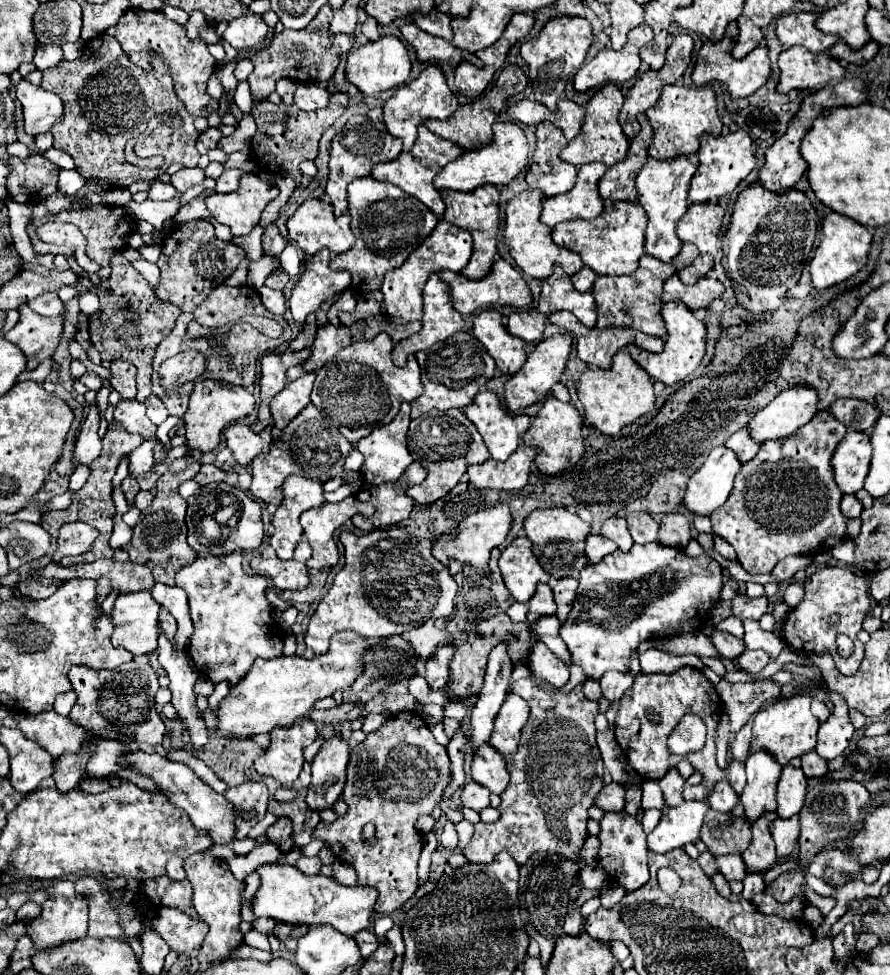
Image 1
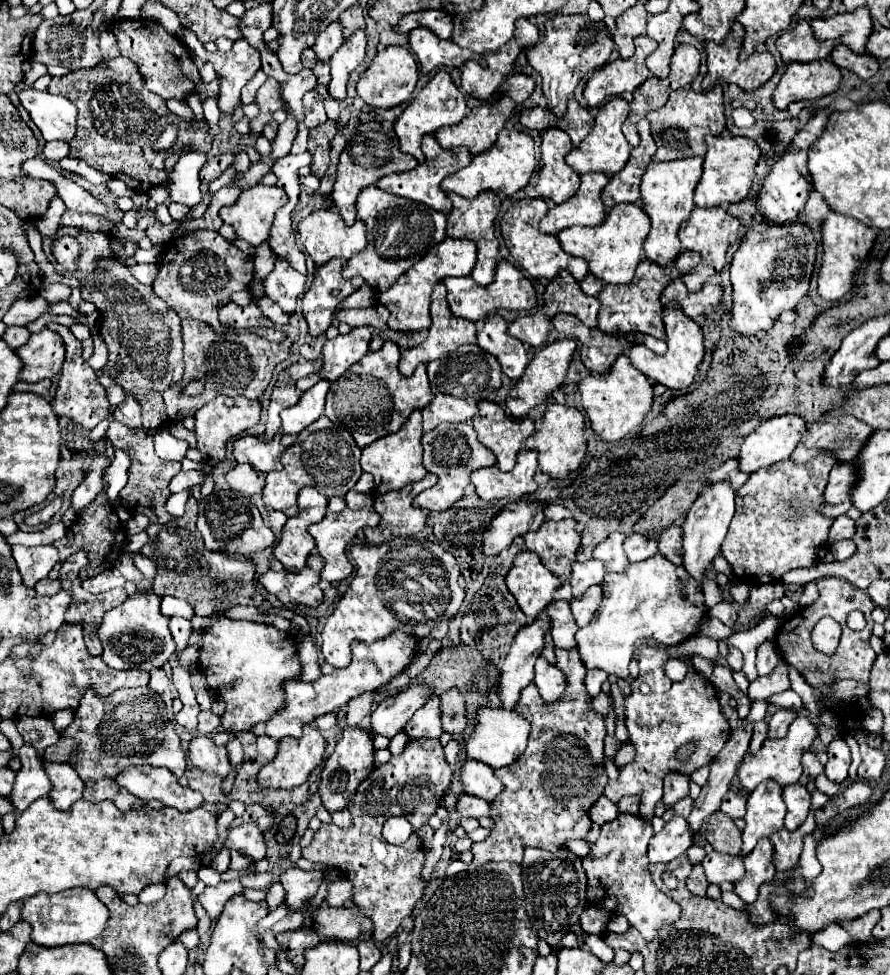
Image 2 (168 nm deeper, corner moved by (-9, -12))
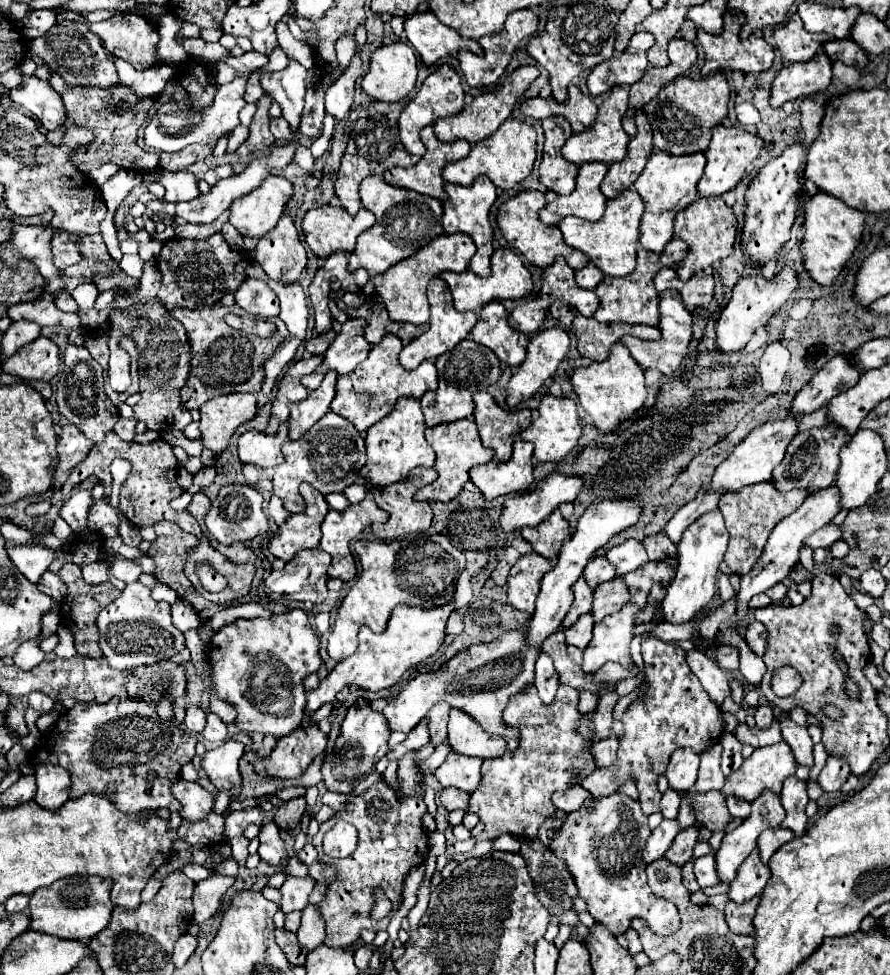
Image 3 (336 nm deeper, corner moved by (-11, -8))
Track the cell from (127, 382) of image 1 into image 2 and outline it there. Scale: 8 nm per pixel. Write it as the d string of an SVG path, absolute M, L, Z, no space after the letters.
M127 396L123 404L119 404L113 412L113 418L121 424L125 424L129 430L141 428L141 406L133 396Z

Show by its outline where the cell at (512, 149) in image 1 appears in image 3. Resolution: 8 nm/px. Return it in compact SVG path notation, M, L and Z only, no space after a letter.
M509 118L507 122L503 122L503 126L499 126L499 130L491 138L485 138L483 142L473 144L467 158L455 164L447 164L443 168L443 180L451 184L459 184L459 186L471 186L471 182L477 176L487 176L497 188L511 190L519 182L523 182L533 170L535 156L537 156L535 142L537 142L537 134L531 124Z

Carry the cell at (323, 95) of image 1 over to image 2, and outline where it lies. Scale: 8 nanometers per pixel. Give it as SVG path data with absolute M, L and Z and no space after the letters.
M311 90L303 96L303 114L305 114L305 126L315 128L323 122L327 122L325 108L323 108L323 98L319 96L317 90Z

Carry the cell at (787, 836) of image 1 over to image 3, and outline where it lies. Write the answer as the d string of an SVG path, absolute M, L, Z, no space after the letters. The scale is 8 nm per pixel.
M767 828L761 836L759 836L759 850L761 850L761 860L763 860L763 864L767 864L769 862L769 858L785 844L785 842L789 842L789 840L793 840L795 838L795 834L791 832L791 830L787 830L787 828Z

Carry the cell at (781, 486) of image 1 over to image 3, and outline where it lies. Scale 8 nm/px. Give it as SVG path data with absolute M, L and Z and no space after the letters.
M773 480L769 482L759 482L759 484L749 484L743 486L737 492L727 492L719 500L719 510L725 518L725 526L729 532L729 548L725 552L725 564L731 568L733 574L747 574L755 566L755 562L763 554L763 546L771 534L771 530L777 526L779 520L795 512L801 504L803 498L807 498L805 488L795 488L789 492L779 492Z

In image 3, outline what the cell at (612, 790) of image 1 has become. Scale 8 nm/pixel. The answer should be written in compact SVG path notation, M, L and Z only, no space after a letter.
M573 786L569 790L553 794L555 806L559 810L563 810L563 812L575 812L575 810L579 810L585 804L585 800L589 800L589 798L593 798L593 796L585 788L581 788L581 786Z

